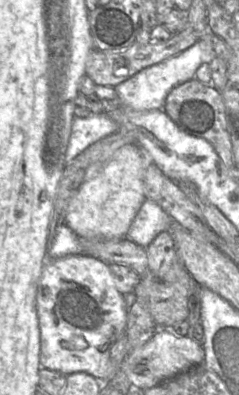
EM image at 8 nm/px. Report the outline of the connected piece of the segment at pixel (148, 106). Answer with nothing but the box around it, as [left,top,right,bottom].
[114,31,216,111]

